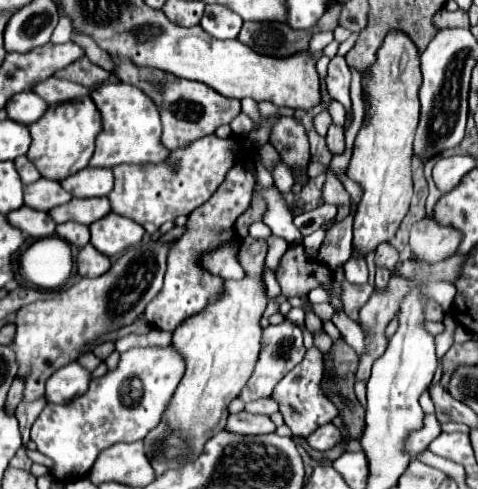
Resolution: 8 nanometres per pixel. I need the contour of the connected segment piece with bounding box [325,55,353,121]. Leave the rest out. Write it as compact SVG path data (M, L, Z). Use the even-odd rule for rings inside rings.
M335 55L329 63L329 75L327 75L327 93L337 99L343 107L345 107L345 121L351 117L351 95L349 95L349 87L351 87L351 71L345 63L345 57Z

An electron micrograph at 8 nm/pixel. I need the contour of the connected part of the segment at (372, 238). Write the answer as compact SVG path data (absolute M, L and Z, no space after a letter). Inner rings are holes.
M389 33L377 51L377 61L369 67L363 89L369 93L367 123L359 129L353 145L347 175L363 187L363 199L355 213L353 249L367 257L377 245L395 237L403 217L409 211L413 195L411 183L411 157L413 137L419 121L419 53L405 33Z

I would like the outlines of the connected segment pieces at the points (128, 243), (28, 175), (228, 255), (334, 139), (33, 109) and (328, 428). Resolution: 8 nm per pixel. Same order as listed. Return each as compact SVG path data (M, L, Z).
M109 213L107 217L91 223L89 229L93 247L107 257L121 255L125 249L141 243L145 235L145 229L139 223L115 213Z
M17 157L17 159L15 159L15 165L17 165L17 171L19 171L21 181L23 181L25 185L29 185L29 183L33 183L33 181L37 181L37 179L41 177L39 171L35 169L35 165L33 165L27 157Z
M225 245L223 249L217 249L215 253L209 253L205 257L205 269L213 271L215 275L221 275L223 279L235 279L239 281L241 277L245 277L245 269L239 265L239 261L235 259L235 249L229 245Z
M331 123L331 125L329 125L329 131L327 131L327 145L329 145L331 153L337 153L337 149L339 149L341 145L345 145L345 143L343 143L343 141L345 141L343 137L345 137L343 127Z
M23 91L23 93L13 95L5 109L9 113L9 119L23 123L23 125L31 125L33 121L37 121L45 115L45 111L49 109L49 103L41 97L37 97L37 93L33 93L33 91Z
M327 423L323 427L319 427L317 431L313 431L305 441L311 449L317 449L317 451L327 451L331 449L333 445L337 445L341 441L343 433L339 427L335 427L333 423Z

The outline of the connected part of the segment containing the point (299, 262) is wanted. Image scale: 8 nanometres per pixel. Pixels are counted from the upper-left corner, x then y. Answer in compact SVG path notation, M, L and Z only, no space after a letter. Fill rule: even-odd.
M303 245L289 247L275 273L285 293L303 293L315 287L325 287L331 293L331 271L319 261L307 259Z

